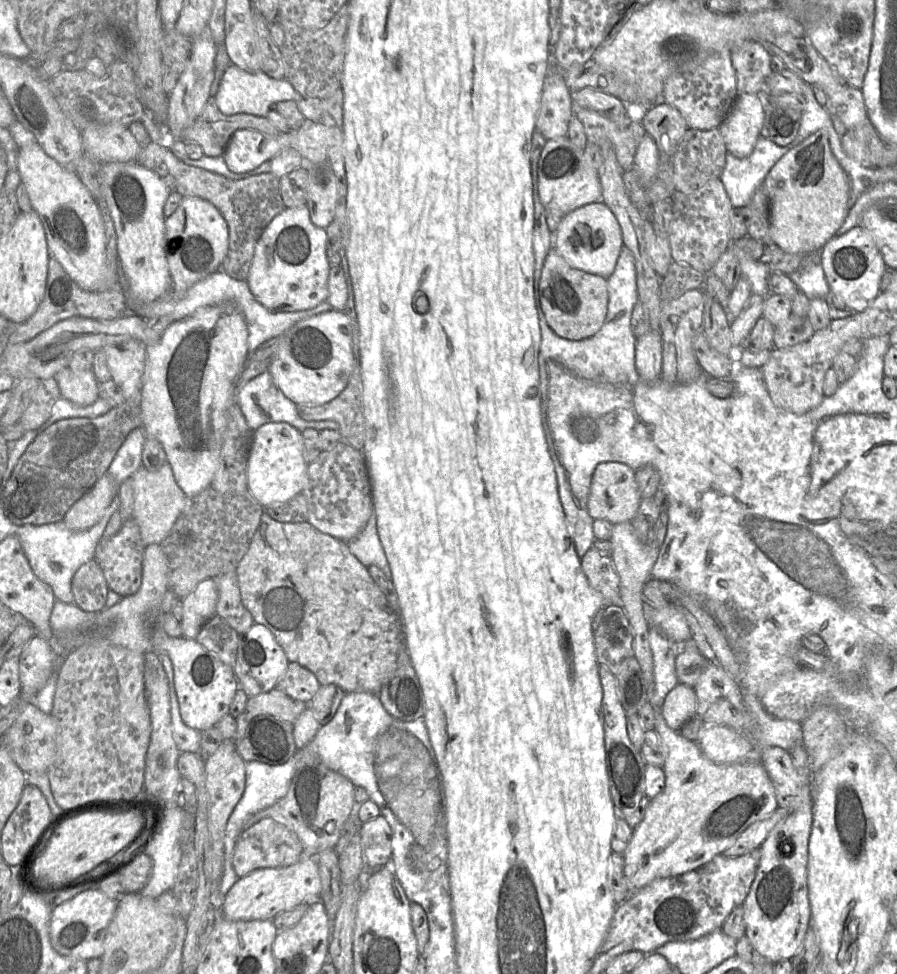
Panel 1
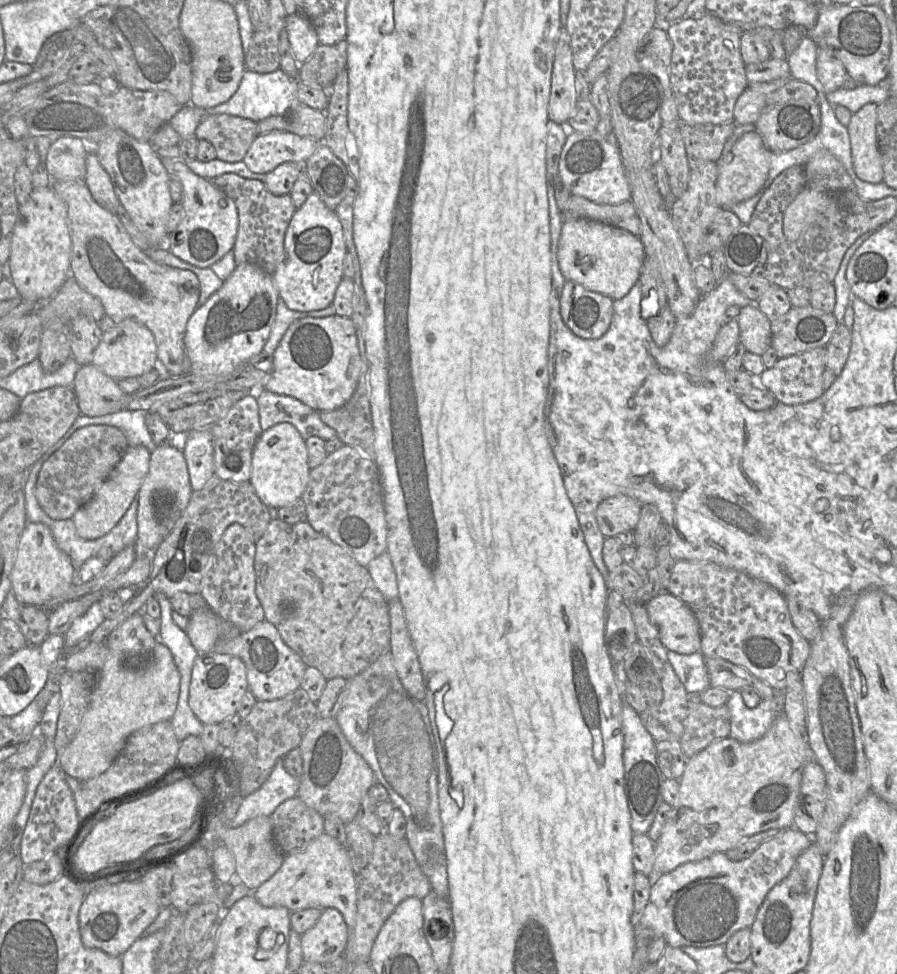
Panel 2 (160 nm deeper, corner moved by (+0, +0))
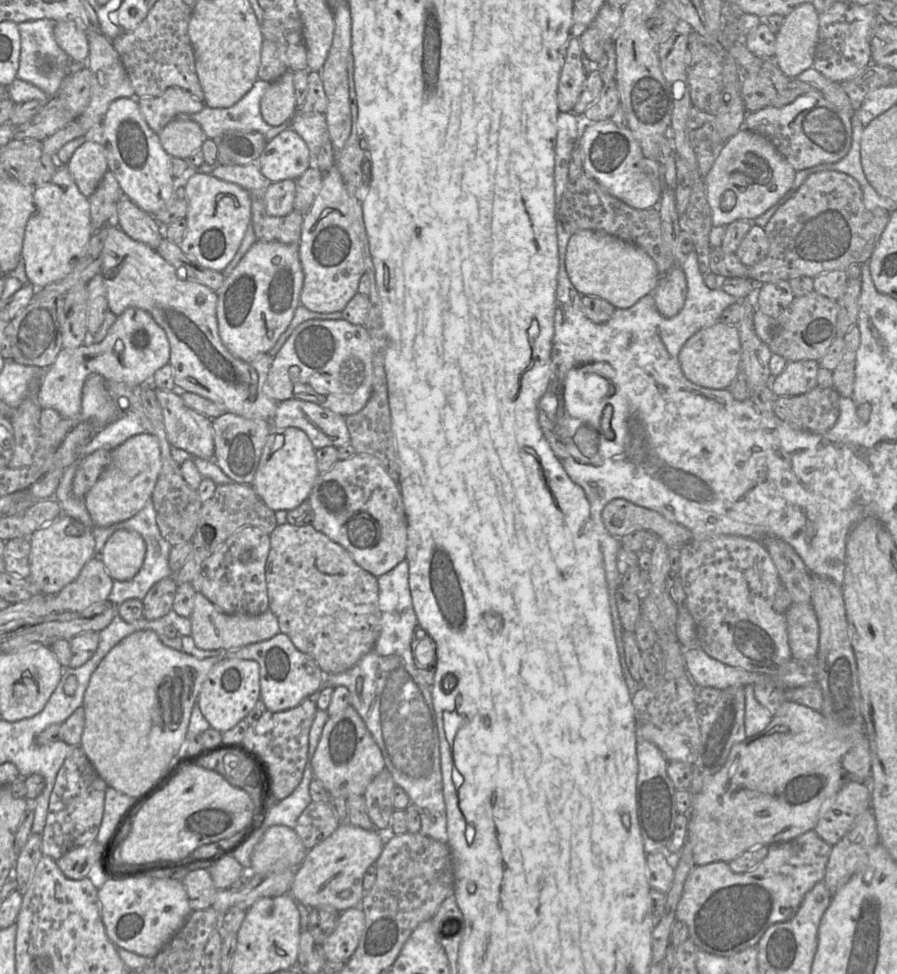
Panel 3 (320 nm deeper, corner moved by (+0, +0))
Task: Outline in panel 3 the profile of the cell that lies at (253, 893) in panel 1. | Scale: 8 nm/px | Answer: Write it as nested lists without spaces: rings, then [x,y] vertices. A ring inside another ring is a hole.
[[[347,823],[320,844],[308,850],[298,865],[289,894],[309,908],[331,906],[342,912],[359,907],[364,897],[363,878],[367,869],[375,865],[382,853],[388,834],[365,830]]]

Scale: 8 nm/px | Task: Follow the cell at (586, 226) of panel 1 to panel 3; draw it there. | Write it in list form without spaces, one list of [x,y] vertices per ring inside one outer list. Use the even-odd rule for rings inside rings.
[[[580,230],[572,234],[567,245],[565,265],[572,285],[582,296],[602,298],[616,309],[633,306],[643,296],[652,293],[659,281],[655,262],[641,247],[603,231]]]

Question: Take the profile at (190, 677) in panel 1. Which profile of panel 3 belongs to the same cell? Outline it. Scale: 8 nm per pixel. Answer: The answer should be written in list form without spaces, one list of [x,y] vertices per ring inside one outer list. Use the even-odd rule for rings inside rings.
[[[229,659],[212,667],[203,683],[196,704],[209,725],[223,733],[245,719],[260,699],[259,664],[253,660]]]

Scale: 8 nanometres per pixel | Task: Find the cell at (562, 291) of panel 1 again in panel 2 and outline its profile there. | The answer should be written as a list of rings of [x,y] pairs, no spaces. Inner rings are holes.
[[[566,280],[560,298],[560,314],[578,337],[597,339],[608,330],[613,316],[613,299]]]

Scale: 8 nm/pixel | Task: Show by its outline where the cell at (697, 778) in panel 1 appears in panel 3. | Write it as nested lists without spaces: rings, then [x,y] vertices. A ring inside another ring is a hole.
[[[785,701],[772,716],[770,724],[762,732],[746,737],[734,745],[729,753],[726,763],[721,770],[696,795],[691,795],[691,810],[688,815],[688,828],[686,842],[691,844],[693,860],[696,866],[712,862],[724,861],[730,863],[745,851],[761,845],[774,845],[790,841],[798,836],[815,829],[821,811],[821,806],[829,798],[836,795],[847,783],[868,783],[870,786],[871,753],[868,738],[864,730],[847,728],[830,720],[820,711],[816,711],[796,701]]]

